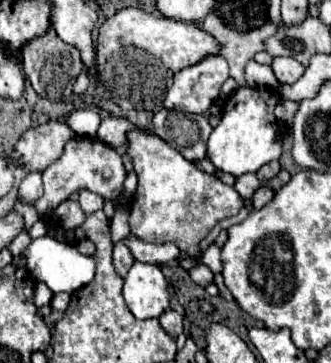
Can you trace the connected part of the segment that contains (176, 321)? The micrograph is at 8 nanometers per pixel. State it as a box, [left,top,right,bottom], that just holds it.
[158,309,184,339]

